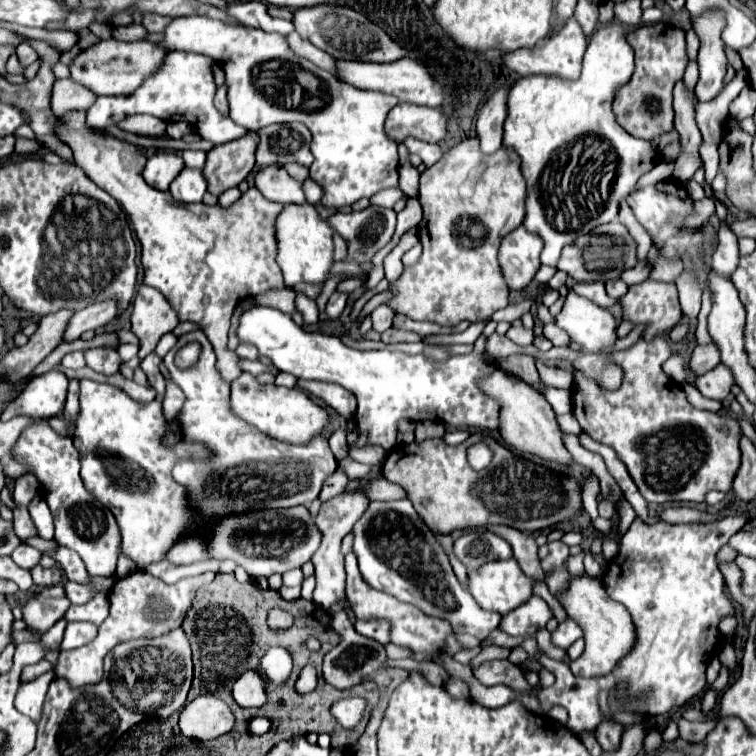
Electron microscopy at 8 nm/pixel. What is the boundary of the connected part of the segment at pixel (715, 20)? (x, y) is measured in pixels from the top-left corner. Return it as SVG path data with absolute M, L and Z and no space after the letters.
M703 14L693 18L693 28L701 38L699 48L699 82L695 86L695 96L699 102L711 102L719 96L725 86L727 58L721 42L721 14Z

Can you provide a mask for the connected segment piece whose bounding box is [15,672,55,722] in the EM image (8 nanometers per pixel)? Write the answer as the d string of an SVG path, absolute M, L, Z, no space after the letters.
M45 672L45 674L41 674L41 678L35 678L29 684L21 684L17 698L15 698L15 708L21 714L29 716L33 722L39 722L43 702L45 702L45 696L47 696L47 688L49 688L49 682L53 678L55 678L53 672Z

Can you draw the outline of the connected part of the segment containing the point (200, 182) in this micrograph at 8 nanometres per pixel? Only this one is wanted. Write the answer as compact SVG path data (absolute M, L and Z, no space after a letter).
M183 168L181 174L171 182L169 192L179 202L201 202L203 194L207 192L207 180L203 176L201 168Z

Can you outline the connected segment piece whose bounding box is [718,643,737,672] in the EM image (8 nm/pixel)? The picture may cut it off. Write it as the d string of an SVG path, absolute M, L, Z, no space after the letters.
M727 643L719 652L718 658L723 662L723 664L727 664L727 666L729 666L729 670L731 670L731 672L735 670L735 666L737 666L737 662L735 662L735 650L730 643Z

